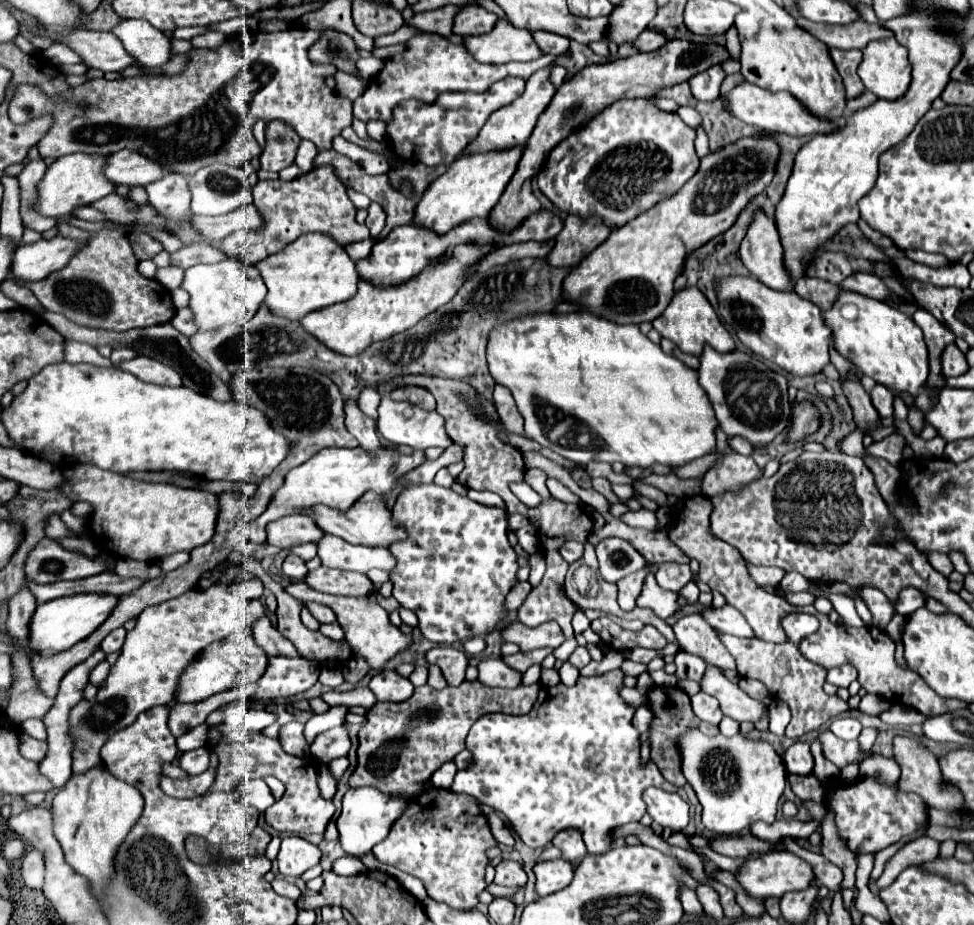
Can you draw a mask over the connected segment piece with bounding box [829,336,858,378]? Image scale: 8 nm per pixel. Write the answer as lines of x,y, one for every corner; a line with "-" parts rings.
831,336
831,343
829,349
831,363
835,366
835,368
842,375
842,377
845,378
850,372
858,372
857,368
853,364
848,363
848,361
835,350
833,344
833,336

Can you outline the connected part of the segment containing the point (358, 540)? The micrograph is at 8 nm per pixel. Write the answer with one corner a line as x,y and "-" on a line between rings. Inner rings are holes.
367,492
353,508
349,508
345,512
331,510
327,506
311,506
311,508
299,512
299,514
315,518
315,524
319,524
319,528
323,528
325,534
339,536
339,538
347,540
349,544
387,548
391,542
407,538
407,532
403,530
403,526
393,526
391,512
385,508
385,498
379,496
379,494
373,494
373,492

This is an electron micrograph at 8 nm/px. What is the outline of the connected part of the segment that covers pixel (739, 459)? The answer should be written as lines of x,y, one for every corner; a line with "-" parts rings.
721,428
715,430
717,436
717,448
715,452
721,454
715,466
711,466
703,474
703,494
715,496
723,494
727,490
741,490
743,484
751,482
753,478
763,476
761,468
753,462
751,456
741,456
733,452
727,444
727,434
723,434

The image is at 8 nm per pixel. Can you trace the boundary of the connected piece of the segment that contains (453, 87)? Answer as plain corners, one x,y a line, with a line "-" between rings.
415,34
411,40
405,42
405,52
393,54
385,58
385,66
381,72
369,80
365,92
353,100
353,116
359,120
383,120
387,122
391,118
391,108
401,102
403,98
419,98
423,102
435,102
439,92
483,92
497,80
503,80
505,76
519,76
527,80
535,70
537,64
545,68
555,60
555,56
541,56
531,62
509,62
509,64
481,64
475,58
471,58
463,46
453,44
439,34

